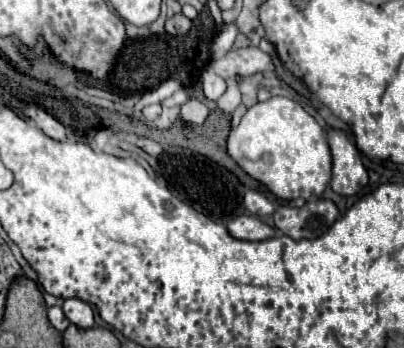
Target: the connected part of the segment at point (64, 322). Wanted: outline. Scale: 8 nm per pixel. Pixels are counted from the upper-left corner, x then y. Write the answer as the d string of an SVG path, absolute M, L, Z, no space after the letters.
M51 306L51 308L49 308L49 320L51 320L51 324L53 324L59 332L63 332L63 330L69 326L69 320L65 318L65 314L63 314L63 310L61 310L59 306Z

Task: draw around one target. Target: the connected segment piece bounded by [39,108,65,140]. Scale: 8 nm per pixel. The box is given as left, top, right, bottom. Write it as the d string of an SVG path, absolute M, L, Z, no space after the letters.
M41 108L41 126L39 126L47 136L55 138L55 140L65 140L65 126L53 118L47 110Z

